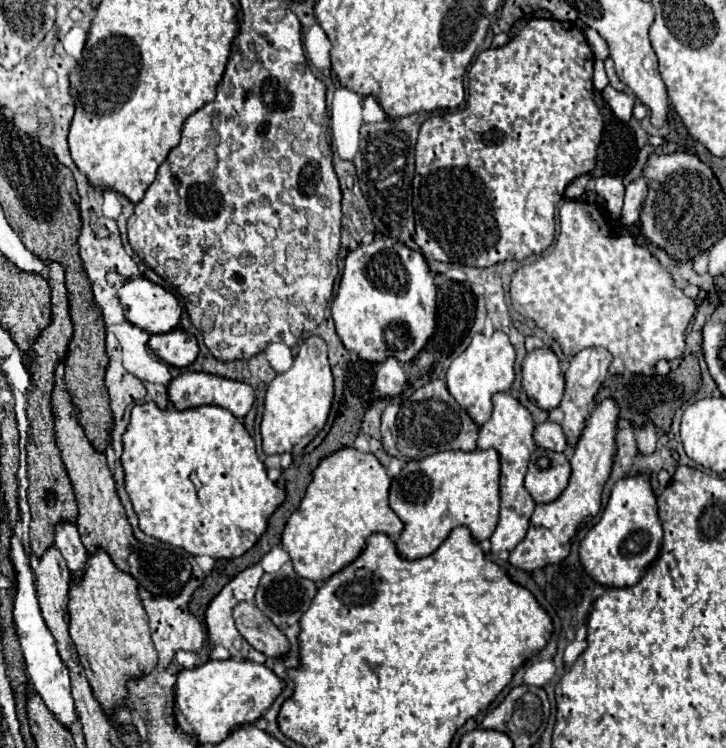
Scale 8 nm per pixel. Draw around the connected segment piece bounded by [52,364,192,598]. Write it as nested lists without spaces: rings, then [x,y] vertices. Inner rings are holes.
[[[58,364],[56,368],[56,386],[52,392],[52,408],[54,408],[54,428],[56,428],[56,442],[62,452],[64,466],[68,470],[76,502],[78,502],[78,532],[80,540],[88,552],[88,556],[94,556],[98,550],[104,550],[118,570],[128,572],[142,588],[146,588],[154,596],[166,596],[174,598],[182,592],[182,588],[188,584],[192,576],[192,564],[188,560],[188,554],[178,548],[170,546],[148,546],[134,538],[132,528],[126,520],[124,506],[120,504],[120,498],[116,494],[116,484],[112,480],[112,472],[108,470],[106,456],[98,454],[88,438],[84,436],[82,426],[76,420],[76,408],[68,396],[66,384],[64,384],[64,364]]]

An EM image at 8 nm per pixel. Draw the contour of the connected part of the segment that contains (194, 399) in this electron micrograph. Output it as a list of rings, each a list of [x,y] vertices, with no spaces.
[[[190,370],[182,372],[180,376],[176,376],[170,382],[168,396],[170,396],[170,402],[174,404],[174,408],[178,408],[178,410],[196,408],[196,406],[204,406],[204,404],[216,404],[216,406],[230,410],[236,418],[244,418],[254,404],[254,390],[250,384],[222,378],[222,376],[208,374],[208,372],[190,372]]]

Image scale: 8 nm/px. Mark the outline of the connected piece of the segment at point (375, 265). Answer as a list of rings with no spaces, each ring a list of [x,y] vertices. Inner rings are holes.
[[[378,232],[370,244],[360,244],[346,256],[332,318],[344,346],[362,360],[382,362],[390,356],[400,362],[414,360],[434,332],[434,316],[436,286],[420,252]]]

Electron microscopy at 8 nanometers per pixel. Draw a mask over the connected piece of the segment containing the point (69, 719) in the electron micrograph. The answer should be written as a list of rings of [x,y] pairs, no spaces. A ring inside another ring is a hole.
[[[12,536],[12,562],[16,568],[16,580],[18,580],[18,592],[14,600],[14,622],[16,622],[16,634],[22,646],[22,654],[26,660],[26,672],[30,676],[30,682],[38,696],[44,700],[48,710],[56,716],[60,724],[64,724],[68,730],[72,730],[72,724],[78,722],[78,714],[74,708],[74,698],[72,698],[72,684],[70,684],[70,674],[66,664],[62,662],[54,636],[46,628],[46,622],[42,620],[42,612],[38,606],[38,598],[34,592],[34,574],[26,562],[26,554],[22,552],[22,544],[18,542],[16,536]]]

